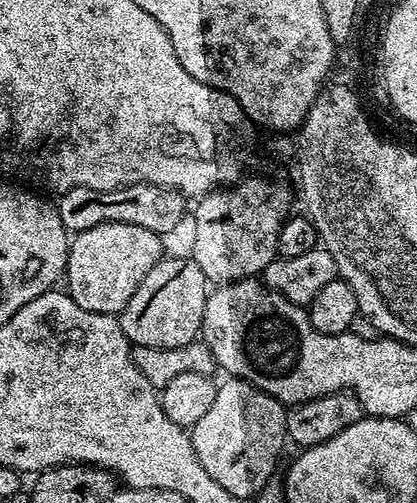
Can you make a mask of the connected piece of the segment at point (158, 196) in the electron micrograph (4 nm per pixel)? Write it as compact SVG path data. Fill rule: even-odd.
M140 183L138 185L122 185L119 189L112 189L110 192L103 193L97 189L89 187L77 187L73 191L65 191L58 194L57 208L61 215L61 226L64 230L68 229L68 234L74 235L85 231L89 227L97 227L106 221L120 221L121 223L133 223L137 227L149 227L149 231L160 235L168 235L183 221L183 216L188 216L189 205L183 194L175 189L162 189L159 185L148 185Z

